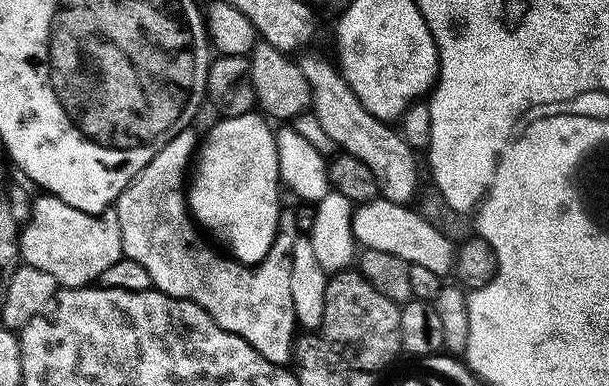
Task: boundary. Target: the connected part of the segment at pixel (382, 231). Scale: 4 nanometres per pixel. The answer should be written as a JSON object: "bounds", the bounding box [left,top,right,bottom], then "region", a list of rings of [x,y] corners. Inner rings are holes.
{"bounds":[353,199,454,275],"region":[[[384,199],[358,204],[353,211],[353,240],[358,246],[399,255],[399,259],[410,265],[428,267],[442,275],[448,274],[453,268],[454,242],[449,242],[427,218],[420,217],[409,205]]]}

